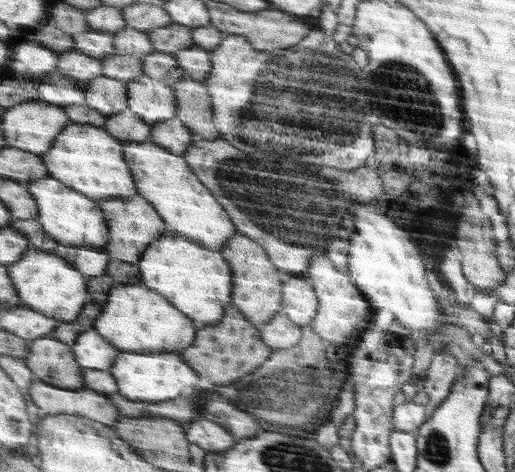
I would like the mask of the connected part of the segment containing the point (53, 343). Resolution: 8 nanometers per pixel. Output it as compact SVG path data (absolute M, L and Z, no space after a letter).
M52 336L34 340L33 353L26 358L37 379L72 390L87 388L86 368L79 363L74 345Z

